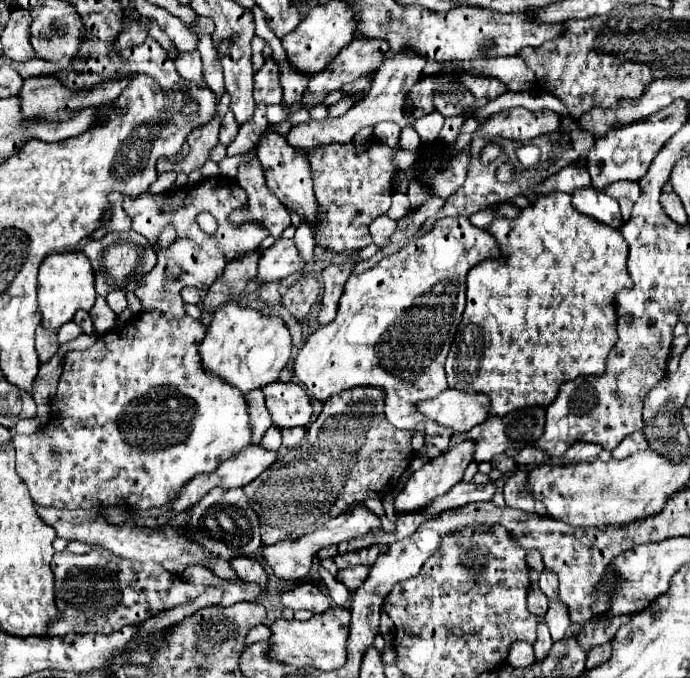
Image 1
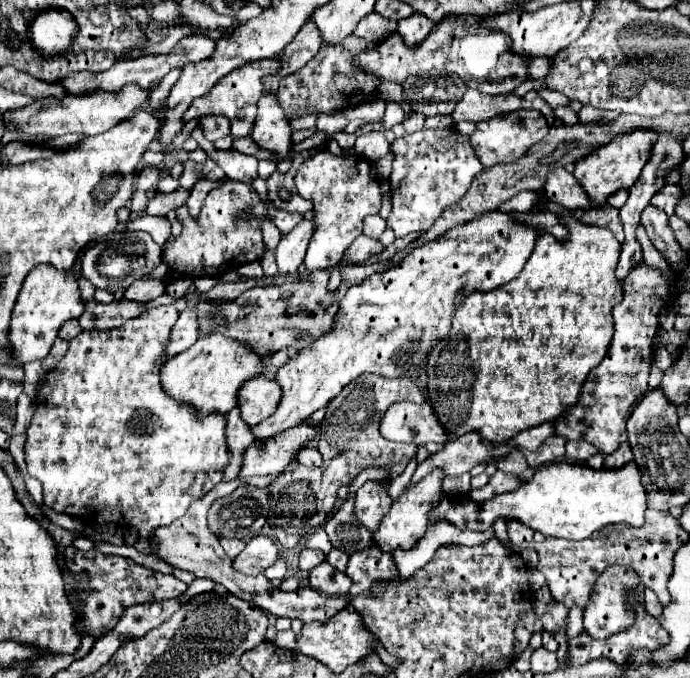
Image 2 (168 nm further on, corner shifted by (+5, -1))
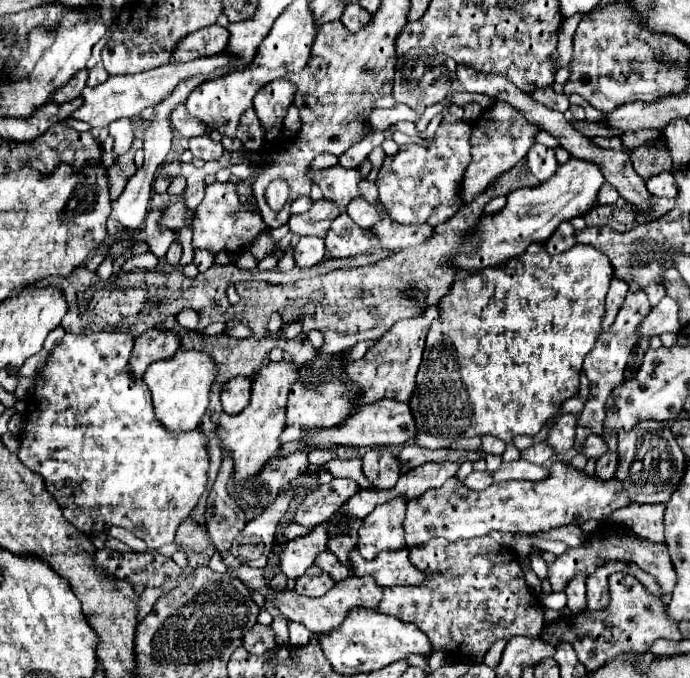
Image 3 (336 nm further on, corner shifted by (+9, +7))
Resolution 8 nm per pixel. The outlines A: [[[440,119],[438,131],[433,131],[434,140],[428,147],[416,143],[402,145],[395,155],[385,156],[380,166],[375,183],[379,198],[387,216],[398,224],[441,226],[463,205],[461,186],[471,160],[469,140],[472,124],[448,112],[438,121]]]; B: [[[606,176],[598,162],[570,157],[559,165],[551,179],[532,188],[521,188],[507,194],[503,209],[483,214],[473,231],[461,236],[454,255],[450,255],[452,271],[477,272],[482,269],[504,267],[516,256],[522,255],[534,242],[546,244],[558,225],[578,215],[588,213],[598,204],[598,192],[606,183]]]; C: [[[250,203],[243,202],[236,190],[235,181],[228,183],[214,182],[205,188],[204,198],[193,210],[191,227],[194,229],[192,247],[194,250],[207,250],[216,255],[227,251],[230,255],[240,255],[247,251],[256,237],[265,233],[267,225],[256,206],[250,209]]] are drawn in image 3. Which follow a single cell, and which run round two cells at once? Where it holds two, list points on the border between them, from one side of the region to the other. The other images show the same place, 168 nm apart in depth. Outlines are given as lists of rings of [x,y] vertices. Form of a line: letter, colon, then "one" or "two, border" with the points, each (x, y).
A: one
B: one
C: one

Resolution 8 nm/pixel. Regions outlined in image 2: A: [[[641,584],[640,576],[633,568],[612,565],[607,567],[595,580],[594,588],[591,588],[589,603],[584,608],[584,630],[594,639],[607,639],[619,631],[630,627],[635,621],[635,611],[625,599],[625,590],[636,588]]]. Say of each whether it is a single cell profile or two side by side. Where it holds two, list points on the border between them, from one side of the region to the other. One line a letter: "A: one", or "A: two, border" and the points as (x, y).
A: one

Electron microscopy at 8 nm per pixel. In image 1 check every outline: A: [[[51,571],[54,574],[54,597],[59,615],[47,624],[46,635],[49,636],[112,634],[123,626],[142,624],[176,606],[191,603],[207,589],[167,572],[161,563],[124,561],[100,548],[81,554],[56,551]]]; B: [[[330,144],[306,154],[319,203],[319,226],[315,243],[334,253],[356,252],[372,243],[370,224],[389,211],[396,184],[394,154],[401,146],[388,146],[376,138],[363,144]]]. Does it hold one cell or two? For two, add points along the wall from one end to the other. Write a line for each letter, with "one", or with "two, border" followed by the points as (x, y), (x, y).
A: one
B: one

